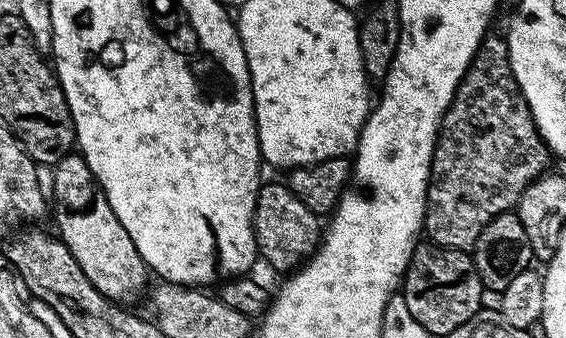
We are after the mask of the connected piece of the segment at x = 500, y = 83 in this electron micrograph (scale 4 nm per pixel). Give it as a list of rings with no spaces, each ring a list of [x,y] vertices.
[[[494,33],[488,34],[484,38],[483,44],[477,49],[469,69],[463,74],[463,80],[459,83],[459,88],[455,90],[451,108],[444,113],[443,123],[439,127],[439,136],[435,142],[435,152],[431,158],[431,176],[427,182],[427,208],[423,214],[423,231],[426,238],[430,242],[436,243],[438,247],[470,252],[481,235],[481,231],[493,221],[495,215],[505,214],[512,209],[518,208],[521,193],[525,193],[527,186],[548,170],[547,159],[549,160],[549,152],[544,147],[543,140],[539,137],[539,130],[535,127],[531,110],[527,108],[527,102],[523,99],[523,94],[519,91],[517,81],[511,72],[511,62],[507,56],[507,40],[500,36],[498,39]]]

